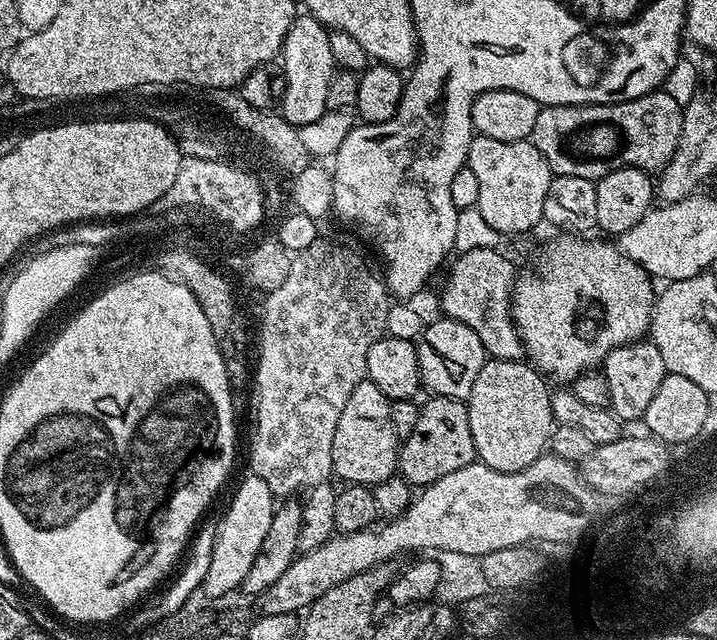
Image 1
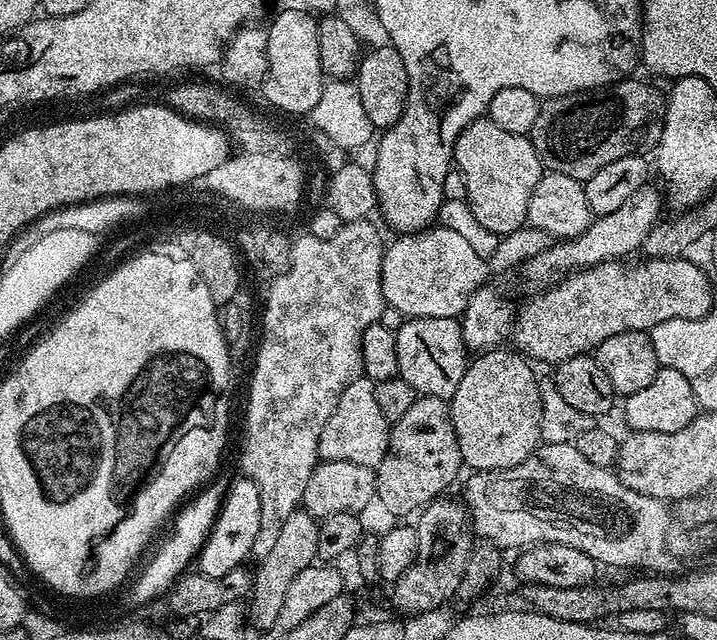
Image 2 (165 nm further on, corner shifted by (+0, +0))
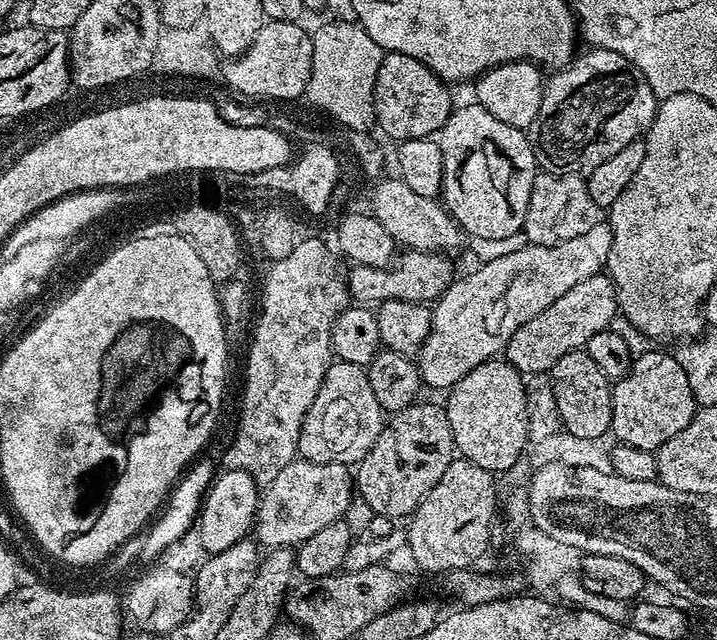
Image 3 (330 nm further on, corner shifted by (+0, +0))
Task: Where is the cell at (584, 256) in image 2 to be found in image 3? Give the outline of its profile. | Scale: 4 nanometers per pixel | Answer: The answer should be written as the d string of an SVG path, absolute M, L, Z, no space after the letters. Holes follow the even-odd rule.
M601 222L590 226L586 234L578 234L578 238L570 238L570 242L562 242L558 246L525 243L523 248L512 254L481 263L469 276L453 279L452 285L432 308L432 329L418 353L421 381L427 387L429 384L432 388L451 390L462 378L466 378L466 374L470 374L470 370L474 370L474 366L482 366L482 362L499 357L510 338L514 338L514 332L530 322L534 314L542 314L550 302L562 298L562 294L578 286L578 282L586 282L586 278L605 271L611 241L611 228Z

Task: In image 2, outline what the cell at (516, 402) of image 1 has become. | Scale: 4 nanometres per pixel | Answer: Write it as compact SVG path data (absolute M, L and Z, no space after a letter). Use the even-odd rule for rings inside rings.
M497 346L479 353L469 363L466 374L462 374L462 382L458 382L458 390L454 390L450 398L450 411L454 434L460 447L460 458L467 467L469 464L476 472L502 472L506 468L518 466L540 447L542 443L540 380L531 366L533 367L519 351L508 346Z

